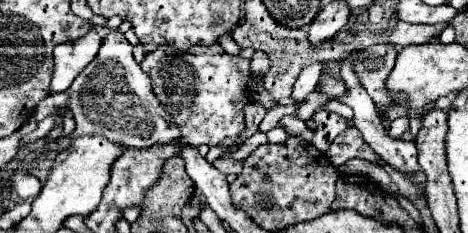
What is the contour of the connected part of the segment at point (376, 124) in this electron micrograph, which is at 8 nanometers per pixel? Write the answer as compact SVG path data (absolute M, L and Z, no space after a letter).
M351 51L345 59L341 59L341 79L345 81L345 87L347 87L347 89L345 89L345 93L339 97L339 101L345 103L345 105L349 105L349 107L353 109L354 115L352 121L355 127L361 131L364 141L367 141L367 143L373 147L375 153L381 155L381 159L383 159L385 163L389 163L393 169L397 169L397 171L401 171L401 173L413 173L413 171L417 173L417 175L413 177L413 181L419 183L419 195L423 195L425 175L423 175L423 171L421 171L421 167L419 167L419 163L417 163L417 145L415 145L415 141L393 139L393 137L387 133L387 129L385 129L385 125L383 125L383 119L381 119L381 115L379 115L379 111L377 111L377 105L375 105L373 99L367 95L367 91L363 89L359 77L357 77L355 71L353 71L355 61L357 61L357 55L359 55L359 51Z

